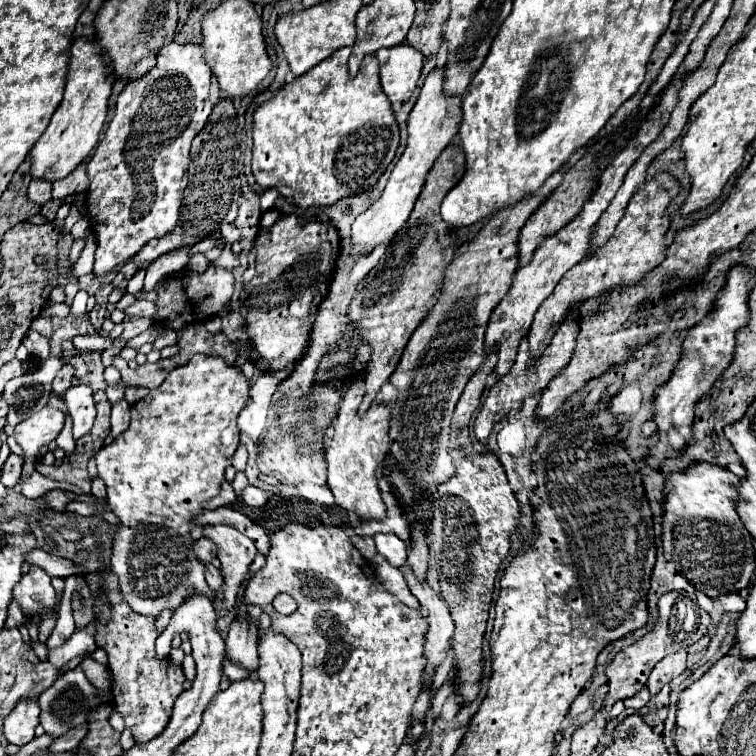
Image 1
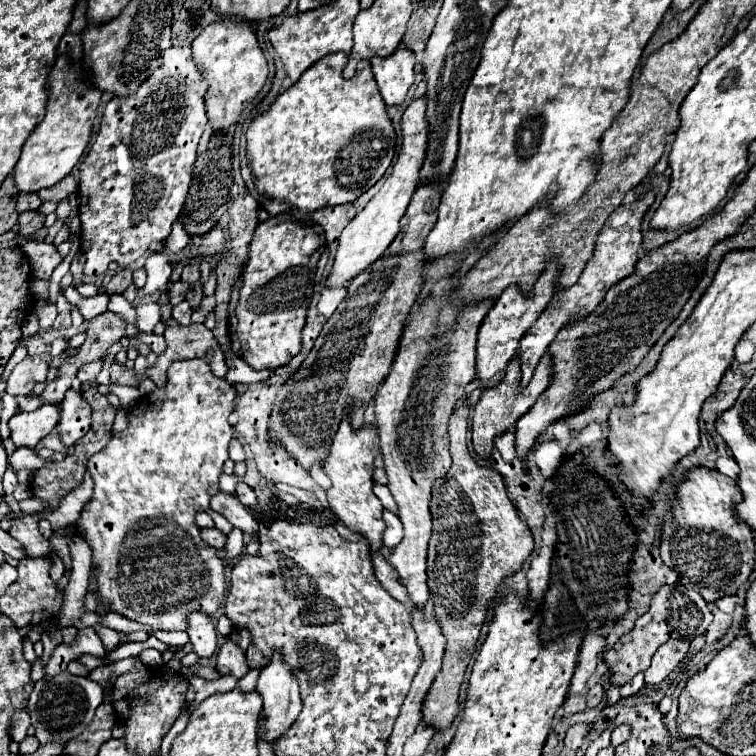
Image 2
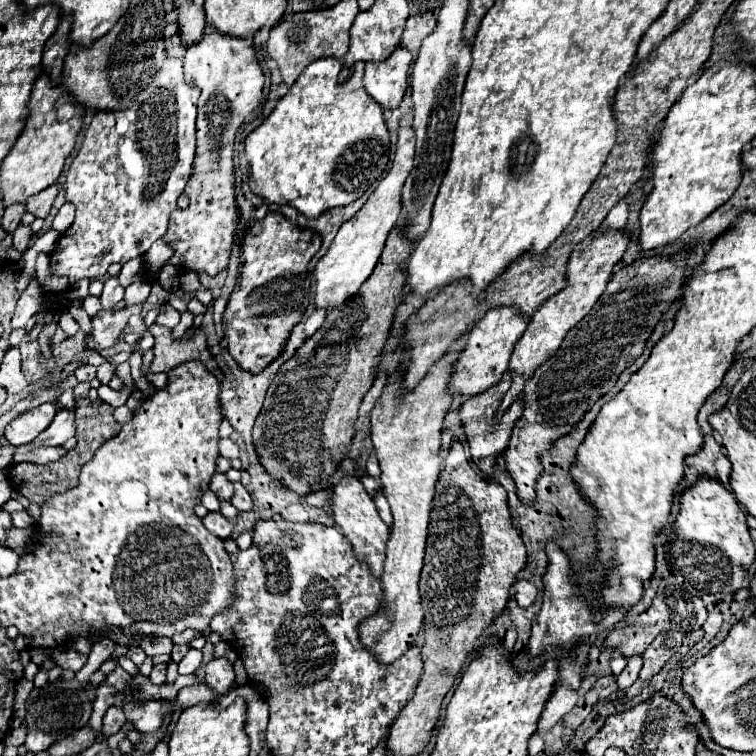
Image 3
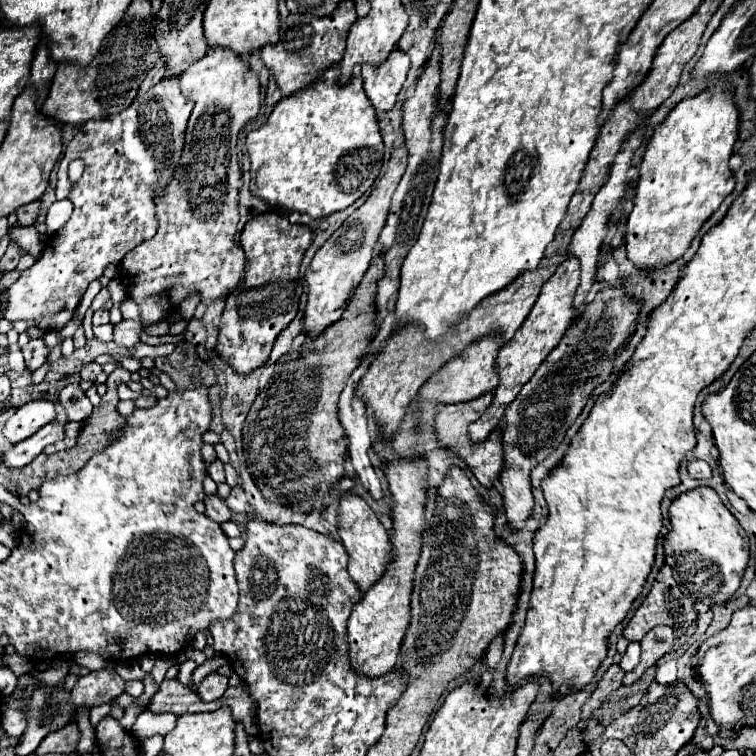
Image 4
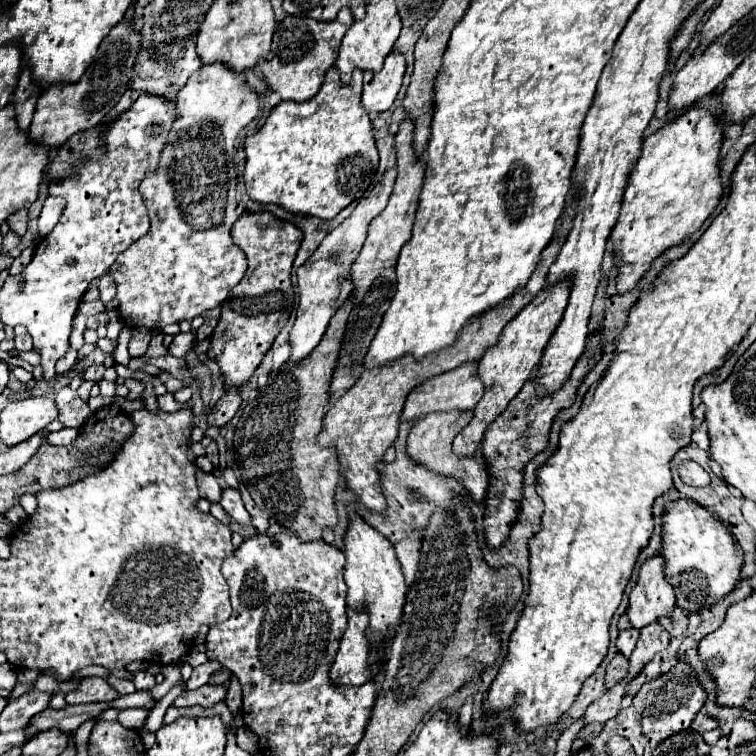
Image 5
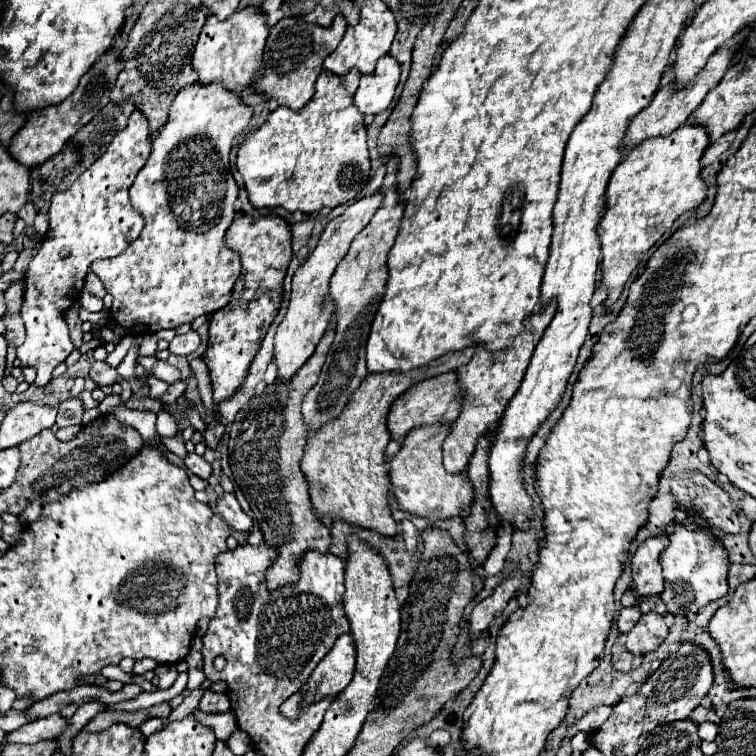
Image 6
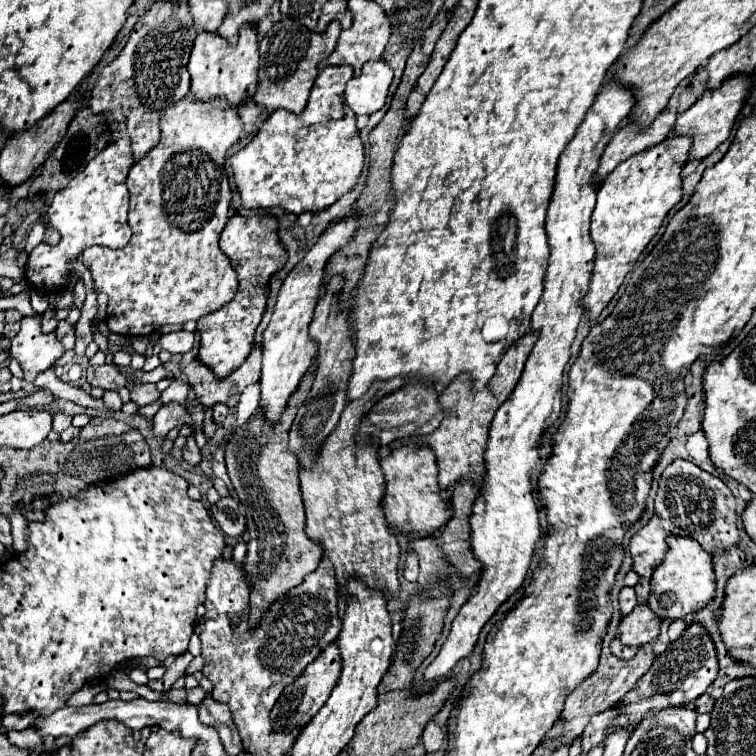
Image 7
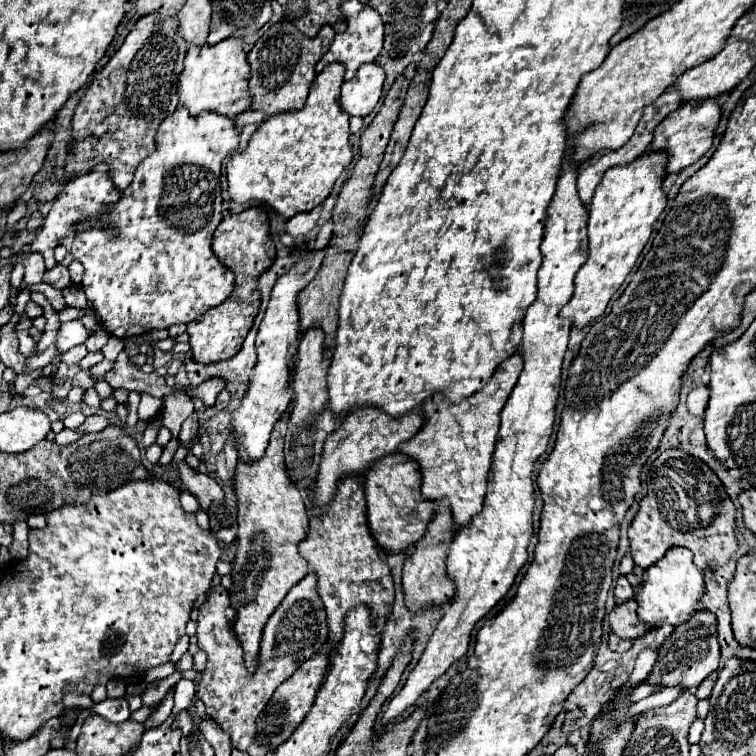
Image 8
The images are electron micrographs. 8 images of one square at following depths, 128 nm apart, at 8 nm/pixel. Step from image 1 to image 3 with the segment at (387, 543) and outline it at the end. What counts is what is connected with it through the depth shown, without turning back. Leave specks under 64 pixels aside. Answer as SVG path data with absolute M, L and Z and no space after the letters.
M376 492L372 498L374 498L374 504L376 504L376 508L378 508L380 518L390 526L390 524L392 524L392 514L390 514L390 506L388 506L386 496L384 496L382 492Z

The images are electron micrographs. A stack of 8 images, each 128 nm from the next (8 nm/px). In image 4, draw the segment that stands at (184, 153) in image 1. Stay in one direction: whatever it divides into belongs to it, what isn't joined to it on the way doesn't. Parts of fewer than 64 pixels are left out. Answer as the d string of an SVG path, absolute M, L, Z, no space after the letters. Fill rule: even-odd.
M164 76L154 88L150 88L146 94L138 96L126 110L120 114L114 114L104 120L90 120L82 124L74 140L68 144L64 158L60 160L58 168L58 182L56 182L56 198L70 198L74 204L72 218L54 232L48 242L44 244L42 256L36 260L34 266L20 272L20 278L6 290L6 314L4 318L10 322L24 320L30 326L38 328L42 334L62 330L74 316L76 306L80 304L80 298L84 296L88 284L92 280L98 280L108 264L120 264L124 254L138 246L140 242L152 238L156 234L158 222L154 216L154 202L152 194L154 190L168 184L172 176L172 166L180 158L184 148L184 130L186 122L190 118L194 102L184 98L178 86L178 80L172 76ZM80 158L84 162L84 174L82 178L70 188L68 182L68 164L72 160Z

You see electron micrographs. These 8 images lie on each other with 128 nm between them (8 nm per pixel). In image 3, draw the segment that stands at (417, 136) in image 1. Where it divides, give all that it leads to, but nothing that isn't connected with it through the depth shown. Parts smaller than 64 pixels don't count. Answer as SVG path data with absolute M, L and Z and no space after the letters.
M400 128L398 130L396 156L394 156L390 172L378 184L378 188L370 194L370 198L360 208L360 212L354 214L354 218L346 220L340 226L340 230L338 230L334 242L330 244L328 252L318 260L318 264L314 268L314 278L316 278L314 304L316 304L316 308L332 310L332 308L342 306L344 302L348 302L348 298L352 298L360 290L360 286L372 274L372 270L378 262L378 256L384 248L386 236L392 230L392 226L394 226L394 222L398 220L398 214L400 214L400 190L404 186L404 180L408 178L408 174L412 170L414 140L416 138L414 138L412 128Z

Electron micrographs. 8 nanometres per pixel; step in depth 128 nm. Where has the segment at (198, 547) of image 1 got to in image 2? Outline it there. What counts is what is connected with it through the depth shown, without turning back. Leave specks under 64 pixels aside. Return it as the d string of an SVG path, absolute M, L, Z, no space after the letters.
M204 528L202 540L214 548L224 548L224 544L226 544L226 536L218 528Z

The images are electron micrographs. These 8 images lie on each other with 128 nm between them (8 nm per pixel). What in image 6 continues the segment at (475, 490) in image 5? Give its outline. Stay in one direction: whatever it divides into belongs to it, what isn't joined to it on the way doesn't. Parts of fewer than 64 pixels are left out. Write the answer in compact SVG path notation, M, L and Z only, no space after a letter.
M422 426L404 438L400 452L390 460L390 480L398 510L430 518L448 520L468 512L472 502L472 488L464 474L448 474L442 466L442 442L448 436L450 426Z

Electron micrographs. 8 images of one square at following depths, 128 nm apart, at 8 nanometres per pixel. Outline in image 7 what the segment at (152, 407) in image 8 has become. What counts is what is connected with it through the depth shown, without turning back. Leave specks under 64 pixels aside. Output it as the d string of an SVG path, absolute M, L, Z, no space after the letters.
M142 384L142 386L134 386L130 390L130 396L132 396L132 402L136 402L138 406L146 406L146 404L156 402L160 392L156 390L154 384Z

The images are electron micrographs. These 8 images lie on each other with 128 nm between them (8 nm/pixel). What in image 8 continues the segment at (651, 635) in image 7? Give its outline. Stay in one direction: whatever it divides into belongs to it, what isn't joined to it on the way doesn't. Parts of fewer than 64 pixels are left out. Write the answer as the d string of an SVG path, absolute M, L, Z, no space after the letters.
M626 600L622 604L616 604L612 612L608 612L608 620L612 626L612 632L618 634L620 638L638 638L648 632L648 626L638 620L636 616L636 602Z

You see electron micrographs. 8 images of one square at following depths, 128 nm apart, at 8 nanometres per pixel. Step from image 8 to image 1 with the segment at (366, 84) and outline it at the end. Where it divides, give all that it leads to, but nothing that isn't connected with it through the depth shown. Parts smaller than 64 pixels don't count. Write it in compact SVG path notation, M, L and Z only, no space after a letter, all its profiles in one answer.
M398 44L378 50L376 58L380 62L380 84L388 100L392 104L406 102L420 78L424 56L408 44Z

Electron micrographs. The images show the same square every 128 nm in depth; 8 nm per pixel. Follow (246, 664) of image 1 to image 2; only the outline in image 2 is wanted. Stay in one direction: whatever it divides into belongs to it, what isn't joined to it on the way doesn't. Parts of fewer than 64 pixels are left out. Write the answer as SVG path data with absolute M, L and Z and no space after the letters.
M226 640L220 646L216 654L216 670L220 676L234 676L234 678L242 678L248 672L244 652L232 640Z

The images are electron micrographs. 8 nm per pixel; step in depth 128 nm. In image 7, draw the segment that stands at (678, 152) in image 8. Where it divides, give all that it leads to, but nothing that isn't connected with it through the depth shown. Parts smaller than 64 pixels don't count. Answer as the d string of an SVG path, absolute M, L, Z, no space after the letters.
M734 76L734 78L728 78L726 84L722 84L720 88L716 90L706 90L686 112L682 112L678 118L676 118L676 126L672 130L672 134L676 136L690 136L692 138L692 146L690 146L690 162L692 160L702 160L706 158L708 154L712 154L718 144L722 144L730 130L732 130L732 124L744 104L744 98L748 96L748 90L752 88L752 76Z

